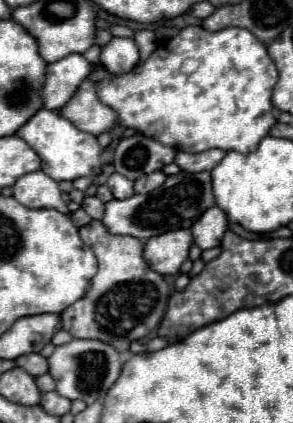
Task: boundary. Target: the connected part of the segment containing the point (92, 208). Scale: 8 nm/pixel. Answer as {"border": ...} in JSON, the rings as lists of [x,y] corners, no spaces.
{"border":[[[85,197],[83,203],[81,203],[81,209],[83,209],[87,215],[91,215],[91,219],[101,219],[105,205],[103,205],[103,201],[99,201],[97,197]]]}

